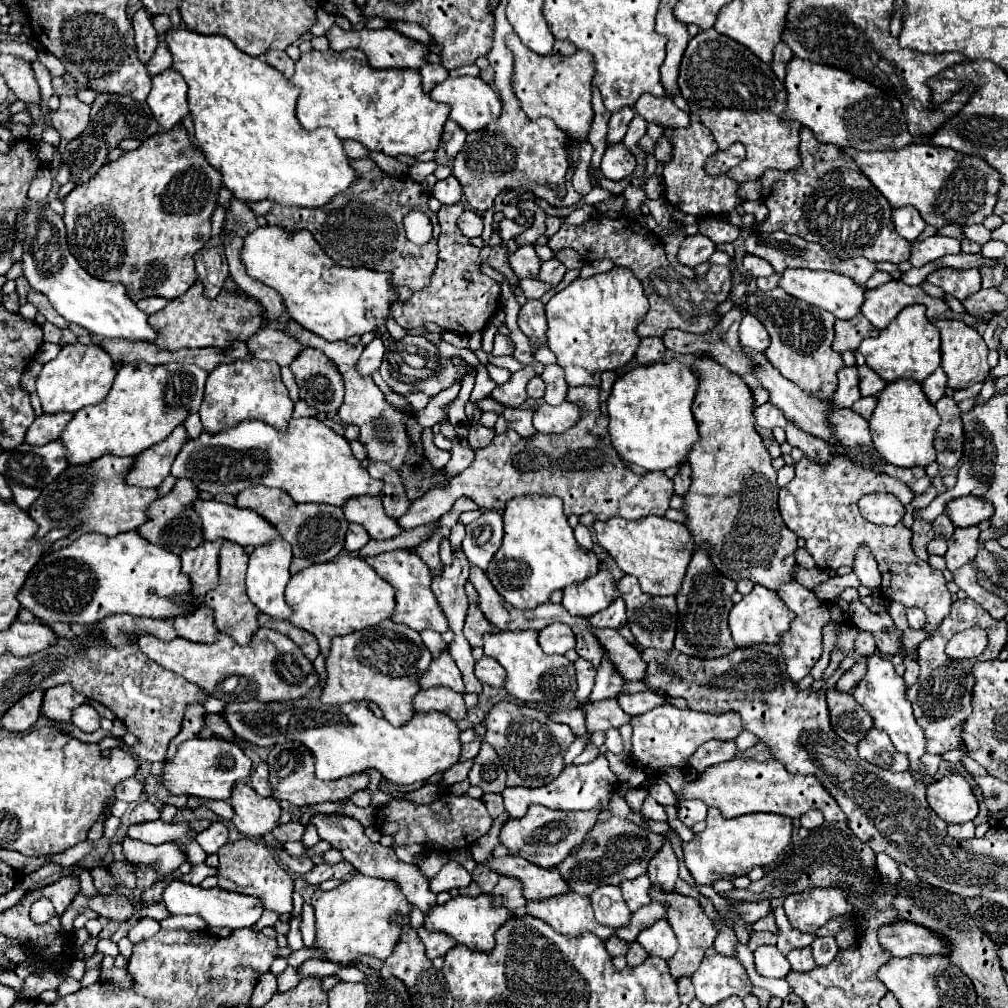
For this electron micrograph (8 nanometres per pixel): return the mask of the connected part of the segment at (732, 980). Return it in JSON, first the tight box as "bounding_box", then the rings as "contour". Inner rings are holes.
{"bounding_box":[692,954,752,1006],"contour":[[[716,954],[704,958],[700,968],[692,974],[696,998],[704,1006],[714,1006],[730,996],[748,996],[752,982],[746,968],[734,956]]]}

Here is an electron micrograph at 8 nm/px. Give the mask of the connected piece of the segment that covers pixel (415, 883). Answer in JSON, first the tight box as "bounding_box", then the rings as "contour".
{"bounding_box":[310,812,436,914],"contour":[[[316,812],[316,814],[312,814],[310,824],[314,824],[320,838],[328,840],[334,848],[338,848],[342,852],[344,860],[352,862],[358,872],[374,876],[374,878],[388,878],[388,880],[400,882],[400,888],[404,890],[404,896],[408,898],[408,902],[412,902],[424,914],[432,912],[432,908],[436,906],[436,894],[430,890],[428,880],[412,864],[398,860],[398,856],[394,854],[392,848],[370,842],[370,838],[364,834],[364,826],[358,820],[354,820],[350,816],[342,816],[342,814],[318,814]]]}

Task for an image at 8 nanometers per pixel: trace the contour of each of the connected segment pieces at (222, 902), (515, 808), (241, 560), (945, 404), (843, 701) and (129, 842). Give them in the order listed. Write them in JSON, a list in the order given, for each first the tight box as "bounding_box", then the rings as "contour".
[{"bounding_box":[162,880,262,930],"contour":[[[172,880],[162,894],[164,906],[168,908],[170,914],[196,914],[200,916],[208,926],[218,926],[218,928],[230,928],[230,930],[238,930],[238,928],[250,928],[258,922],[258,918],[262,916],[262,906],[258,898],[252,896],[244,896],[244,894],[236,894],[236,892],[228,892],[222,888],[210,888],[204,890],[200,886],[194,884],[186,884],[180,880]]]},{"bounding_box":[502,756,620,818],"contour":[[[598,756],[594,762],[588,762],[588,764],[566,766],[562,770],[562,774],[548,786],[542,786],[536,790],[528,790],[528,788],[520,788],[520,786],[506,788],[502,792],[502,798],[504,798],[504,806],[506,806],[510,818],[522,818],[532,804],[542,804],[542,806],[548,806],[554,810],[594,810],[594,808],[606,808],[610,804],[610,798],[618,784],[620,782],[614,776],[614,772],[610,770],[608,760],[604,756]]]},{"bounding_box":[204,542,260,644],"contour":[[[224,542],[222,550],[220,550],[220,582],[214,590],[210,590],[204,596],[204,604],[210,606],[214,610],[214,618],[216,618],[216,628],[222,634],[232,636],[238,644],[248,644],[254,636],[254,632],[260,628],[258,624],[258,612],[256,606],[252,606],[250,598],[246,596],[246,568],[248,568],[248,556],[244,552],[242,546],[232,544],[232,542]]]},{"bounding_box":[934,396,964,468],"contour":[[[944,396],[936,404],[936,410],[942,418],[942,424],[936,432],[934,446],[938,450],[936,462],[944,468],[954,468],[958,460],[962,458],[962,444],[964,444],[964,432],[962,432],[962,420],[960,420],[960,408],[954,402],[954,398]]]},{"bounding_box":[826,688,874,744],"contour":[[[830,688],[826,690],[826,696],[832,730],[848,744],[860,742],[860,738],[864,738],[864,734],[874,726],[870,714],[854,700],[850,692]]]},{"bounding_box":[121,838,184,874],"contour":[[[124,838],[124,842],[121,844],[124,854],[130,862],[148,864],[160,874],[168,874],[184,862],[182,852],[174,844],[160,844],[158,846],[144,844],[144,842],[140,844],[138,840],[132,840],[132,838]]]}]

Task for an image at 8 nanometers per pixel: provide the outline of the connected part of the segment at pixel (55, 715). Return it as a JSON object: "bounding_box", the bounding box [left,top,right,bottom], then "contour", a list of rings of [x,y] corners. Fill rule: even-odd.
{"bounding_box":[42,684,88,722],"contour":[[[68,684],[54,686],[54,688],[48,688],[44,694],[42,714],[46,718],[58,720],[58,722],[70,722],[74,708],[78,708],[86,702],[88,702],[88,698],[78,694],[72,686],[68,686]]]}

